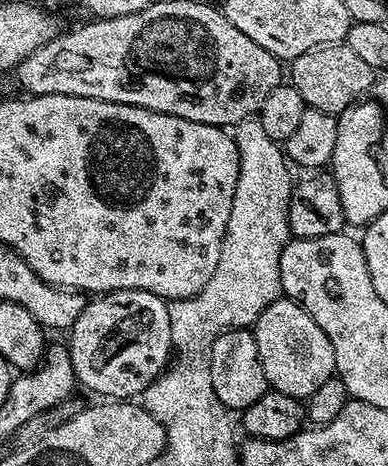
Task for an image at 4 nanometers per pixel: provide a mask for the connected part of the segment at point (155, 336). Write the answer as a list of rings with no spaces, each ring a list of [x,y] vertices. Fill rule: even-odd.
[[[114,290],[110,294],[93,297],[77,316],[67,338],[68,354],[70,357],[76,354],[74,372],[80,370],[80,374],[84,374],[81,387],[91,389],[91,393],[96,396],[100,391],[108,390],[104,397],[108,400],[135,399],[169,365],[173,345],[168,302],[145,290]]]

